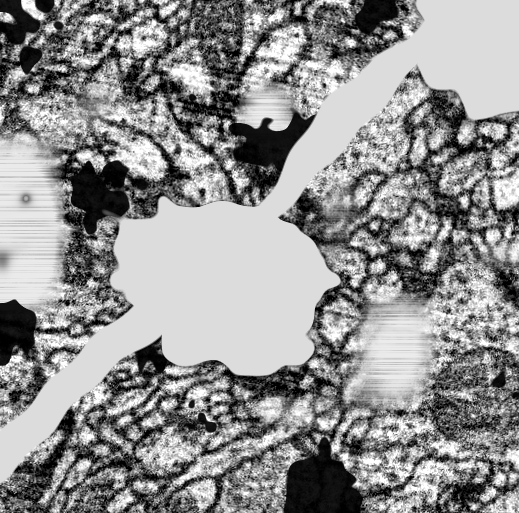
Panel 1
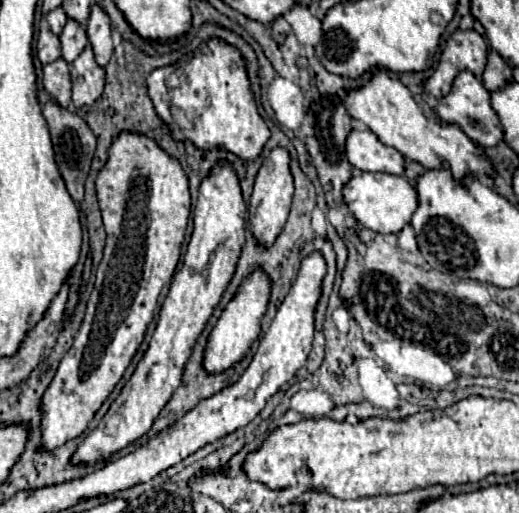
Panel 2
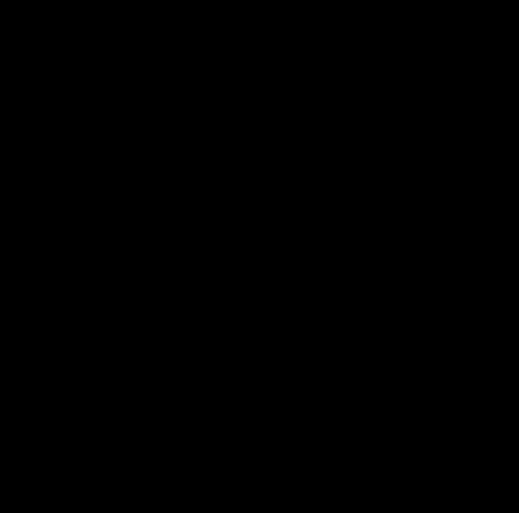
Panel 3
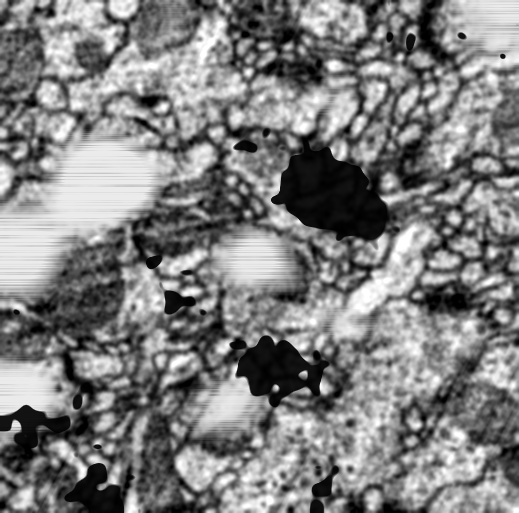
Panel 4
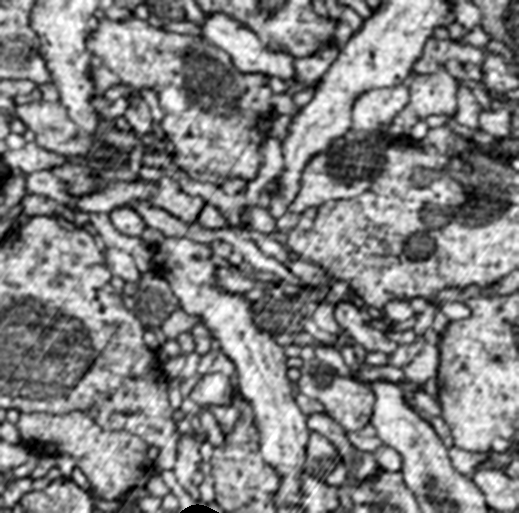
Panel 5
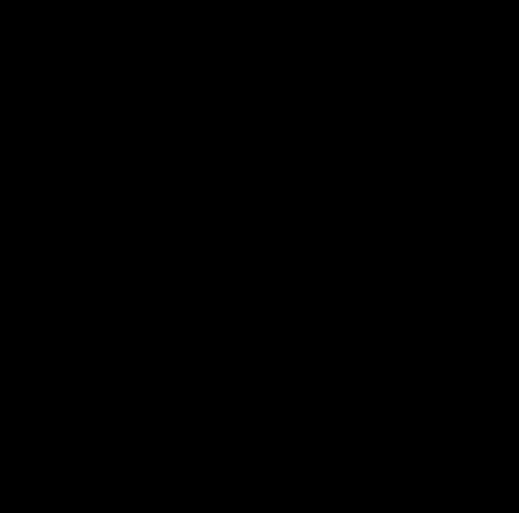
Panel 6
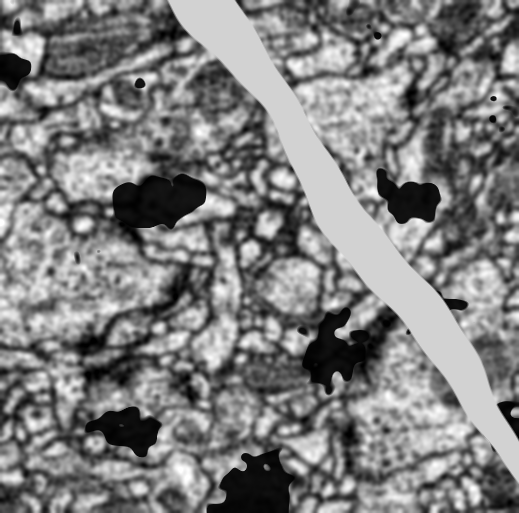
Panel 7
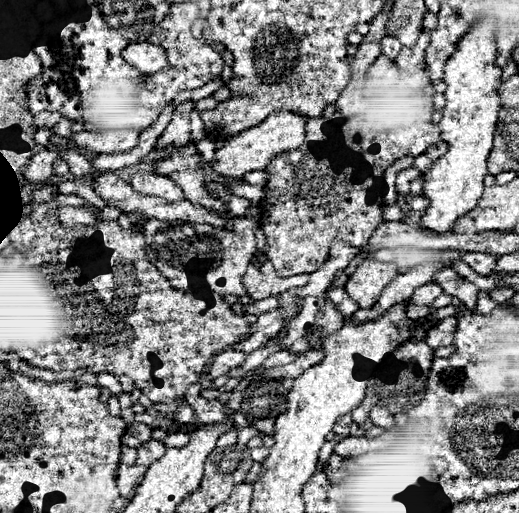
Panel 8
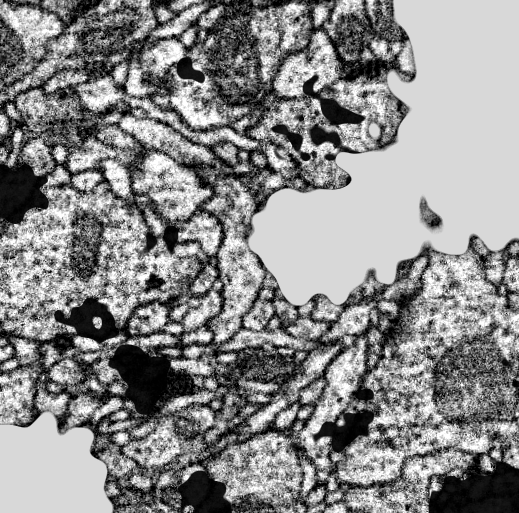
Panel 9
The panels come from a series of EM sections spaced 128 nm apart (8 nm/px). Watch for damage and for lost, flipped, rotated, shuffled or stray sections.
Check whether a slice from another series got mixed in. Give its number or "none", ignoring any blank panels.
2

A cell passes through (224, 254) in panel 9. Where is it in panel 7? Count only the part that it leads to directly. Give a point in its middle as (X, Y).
(213, 348)

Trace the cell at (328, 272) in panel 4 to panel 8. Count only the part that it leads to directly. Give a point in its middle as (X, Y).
(328, 322)

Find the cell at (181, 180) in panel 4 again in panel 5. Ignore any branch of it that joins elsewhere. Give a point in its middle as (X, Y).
(249, 55)

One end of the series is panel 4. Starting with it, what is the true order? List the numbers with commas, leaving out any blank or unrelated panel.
4, 8, 5, 1, 9, 7

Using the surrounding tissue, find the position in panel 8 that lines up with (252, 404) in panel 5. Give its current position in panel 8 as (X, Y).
(298, 489)

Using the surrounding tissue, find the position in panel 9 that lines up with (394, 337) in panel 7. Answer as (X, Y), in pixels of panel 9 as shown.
(413, 325)

